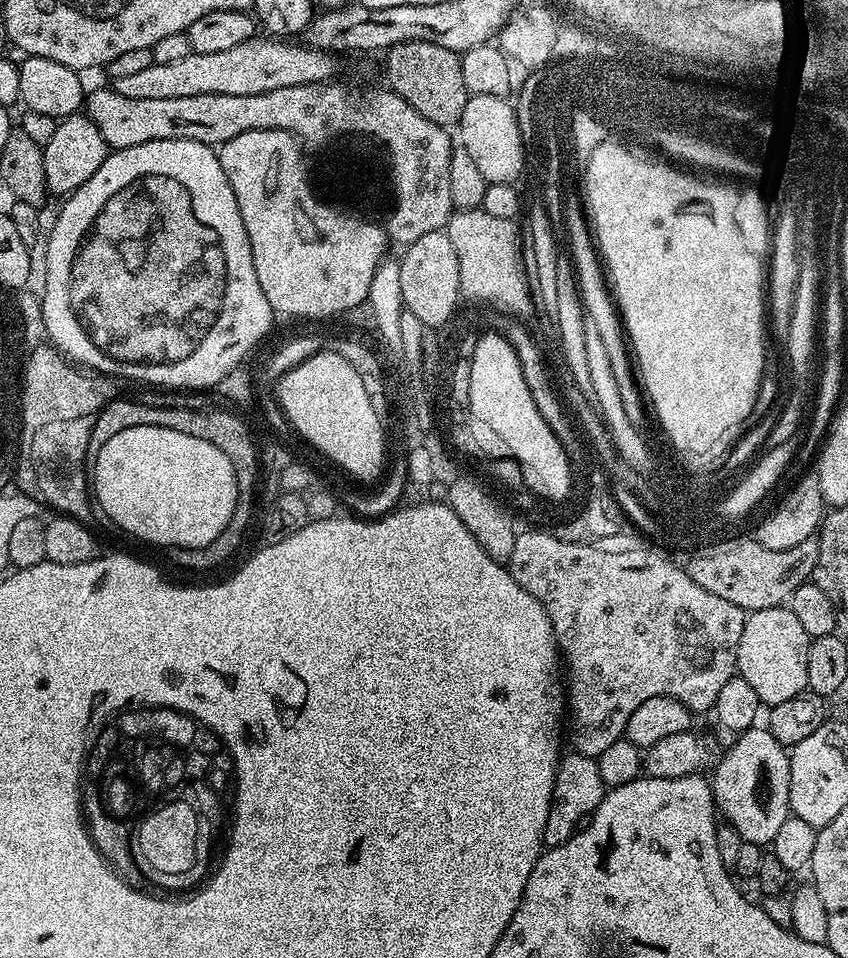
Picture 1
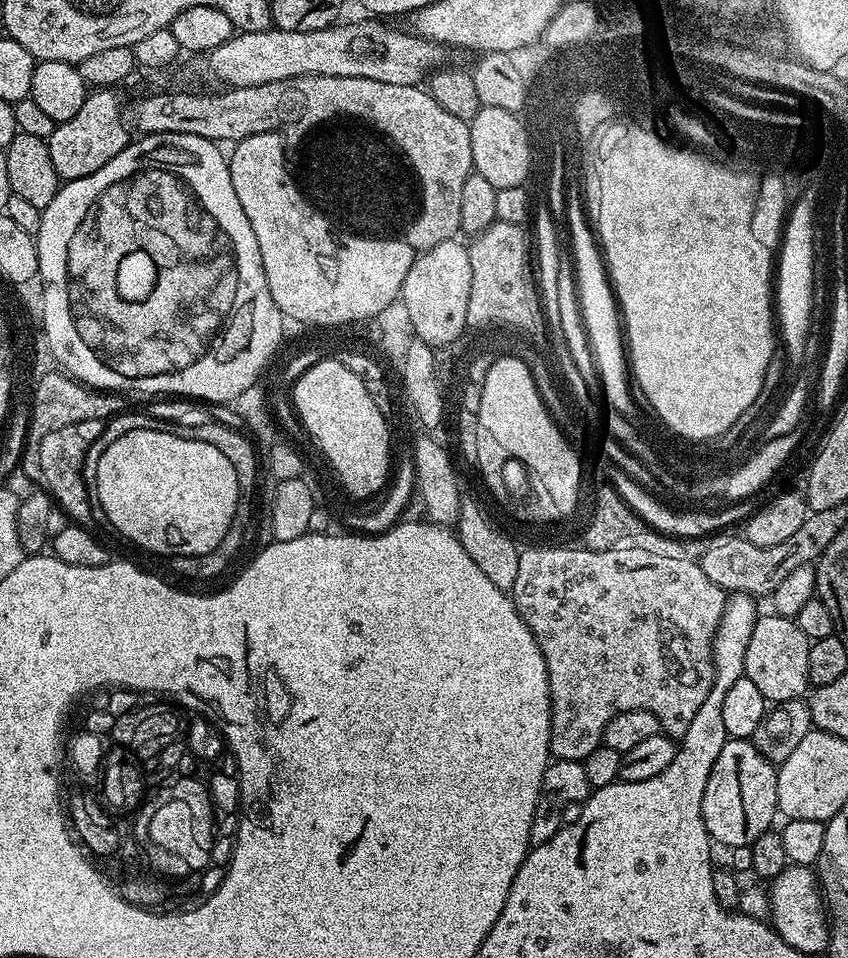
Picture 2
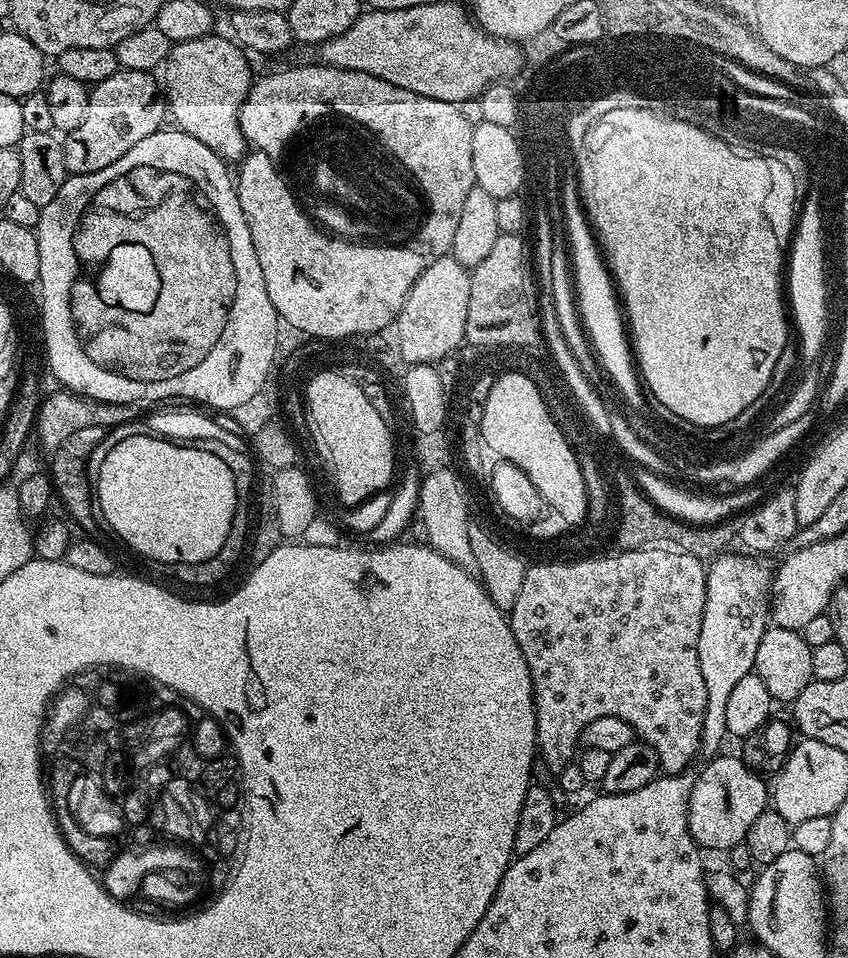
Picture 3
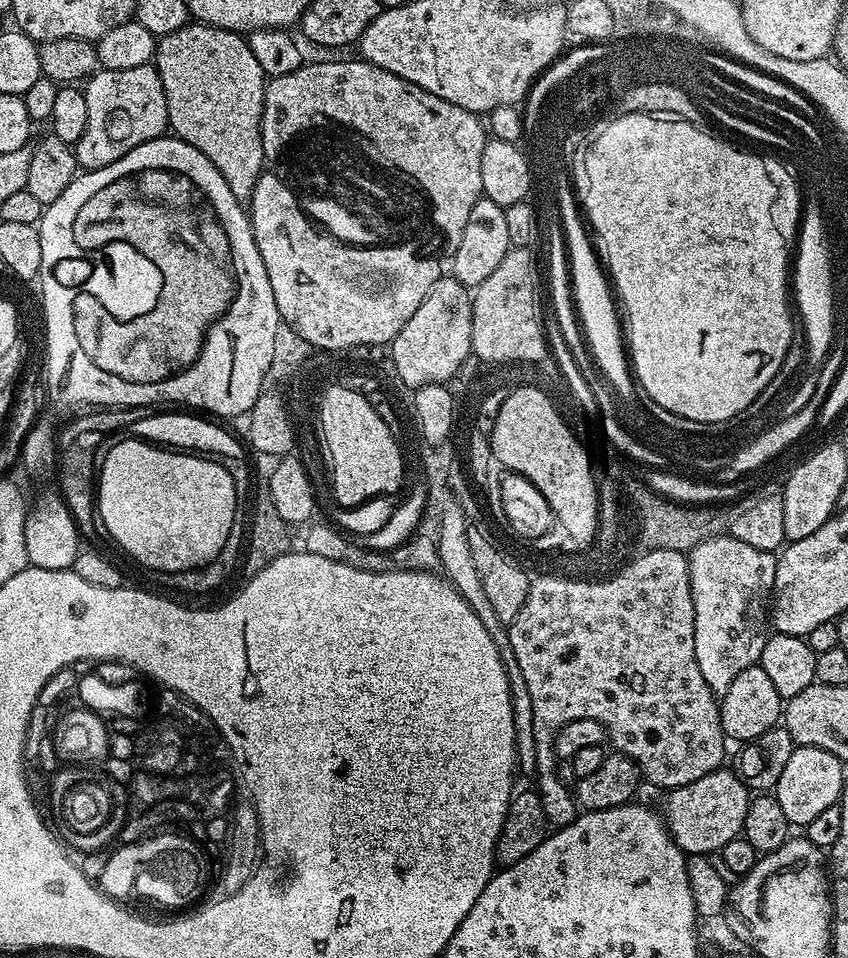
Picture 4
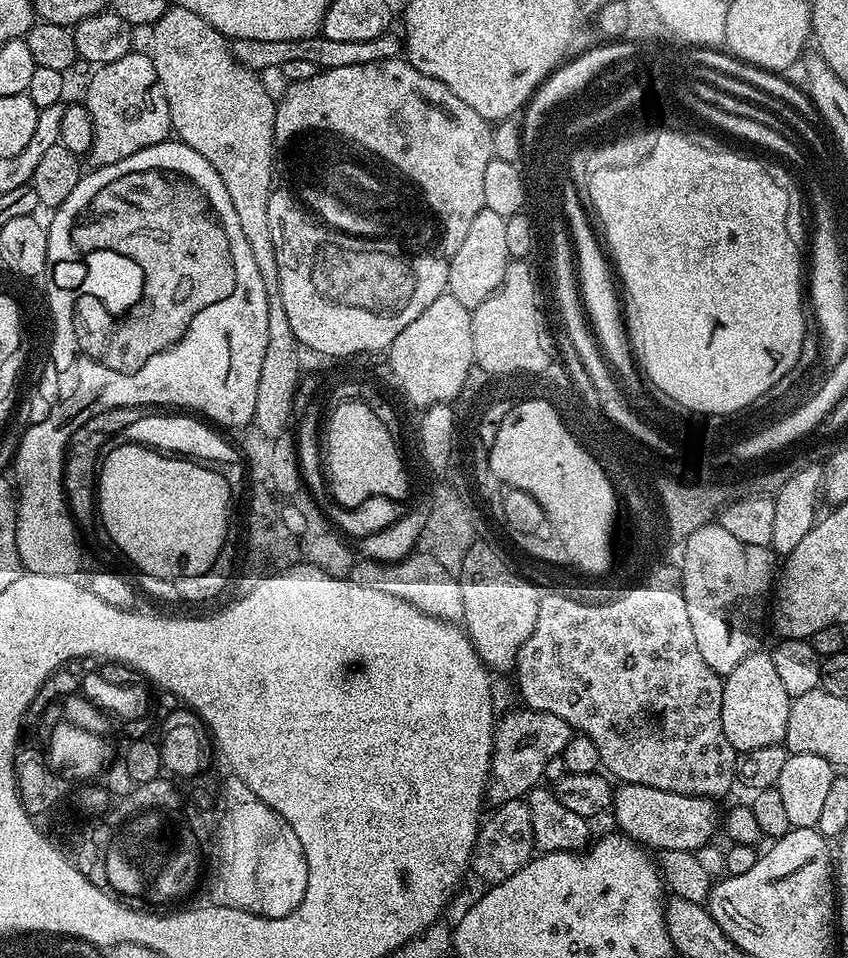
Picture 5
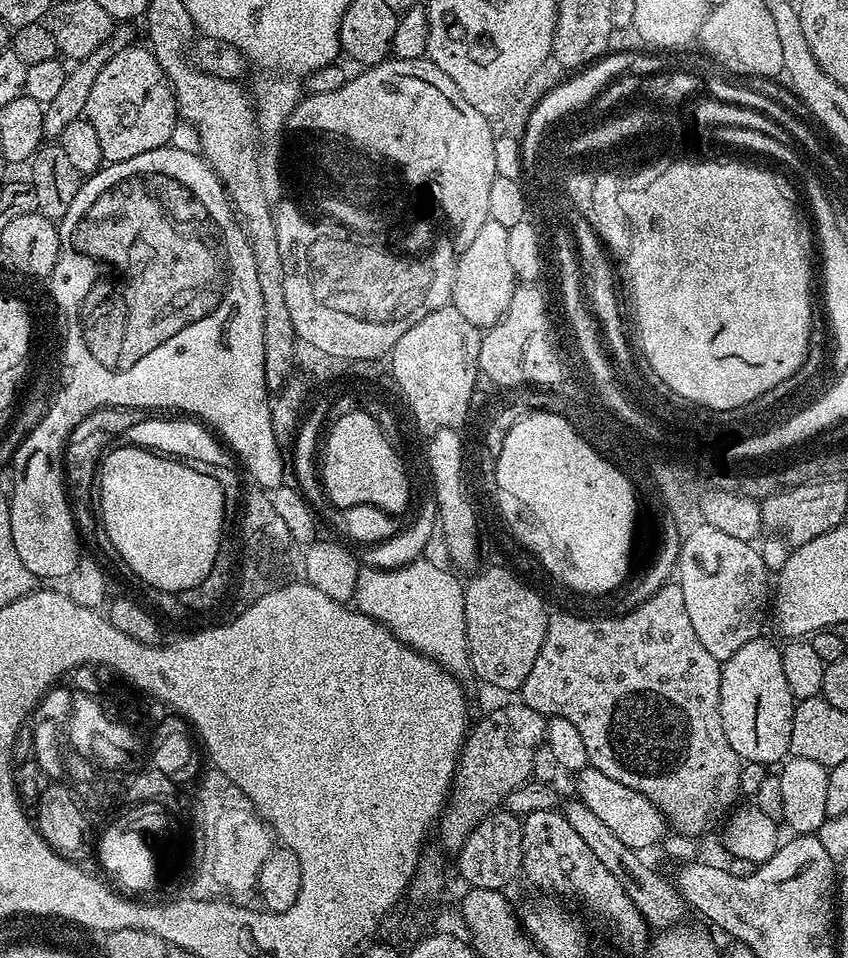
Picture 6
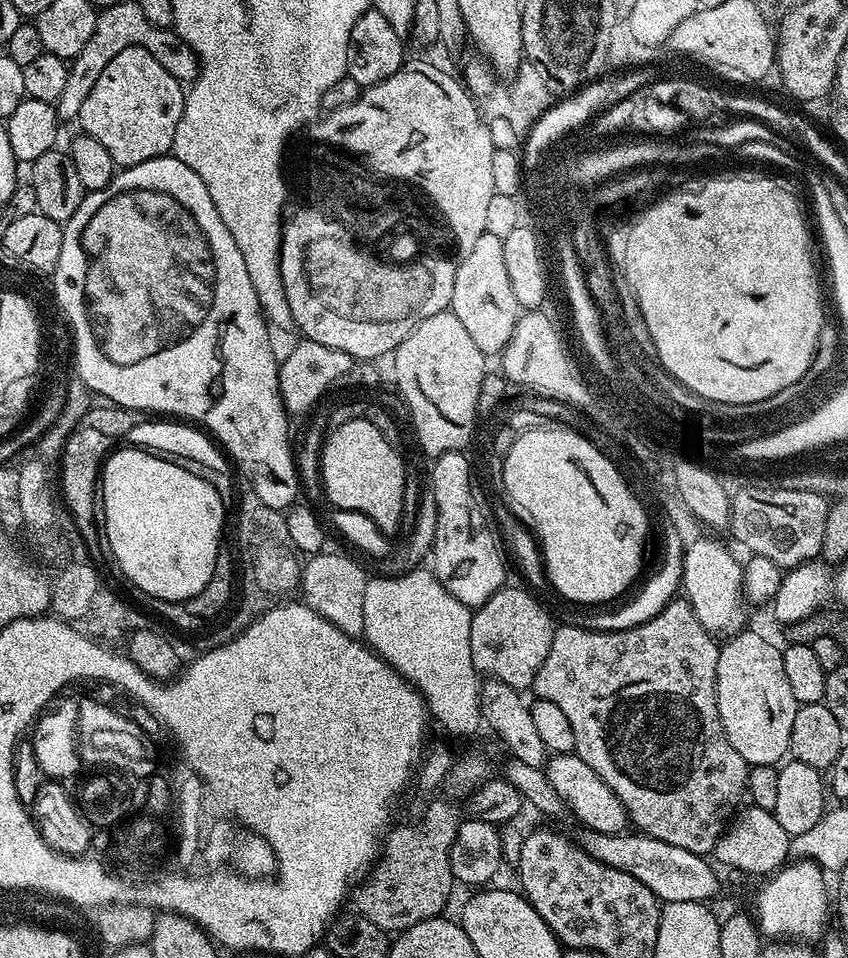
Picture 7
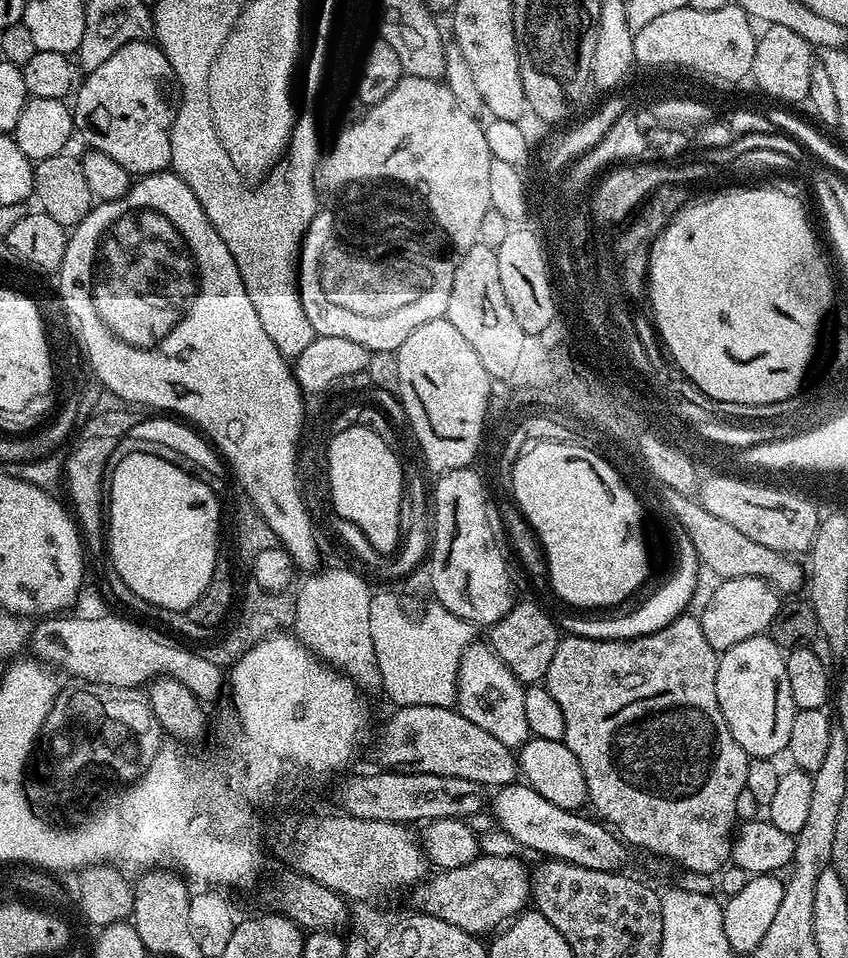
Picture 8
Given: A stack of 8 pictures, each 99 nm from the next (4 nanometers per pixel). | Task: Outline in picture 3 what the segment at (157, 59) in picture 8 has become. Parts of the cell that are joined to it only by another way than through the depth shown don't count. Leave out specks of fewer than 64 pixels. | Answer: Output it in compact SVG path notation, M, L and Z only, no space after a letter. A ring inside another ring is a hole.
M119 70L112 77L95 85L88 97L90 106L86 110L82 126L67 133L62 140L66 166L71 175L81 176L106 170L106 166L118 162L118 158L122 158L126 150L134 150L134 146L138 146L142 138L150 138L150 134L165 127L166 100L153 73Z

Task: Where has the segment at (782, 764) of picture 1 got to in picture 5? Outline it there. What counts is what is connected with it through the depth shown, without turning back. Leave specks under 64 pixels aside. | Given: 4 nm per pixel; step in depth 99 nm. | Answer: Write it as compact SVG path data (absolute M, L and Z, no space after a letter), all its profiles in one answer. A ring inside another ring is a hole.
M621 783L615 789L611 815L616 815L616 824L621 833L629 836L631 840L649 850L682 850L699 853L699 848L704 848L712 840L712 835L718 832L722 824L722 812L716 809L717 801L707 796L687 796L686 794L674 794L666 790L658 790L654 786L642 786L641 784Z

